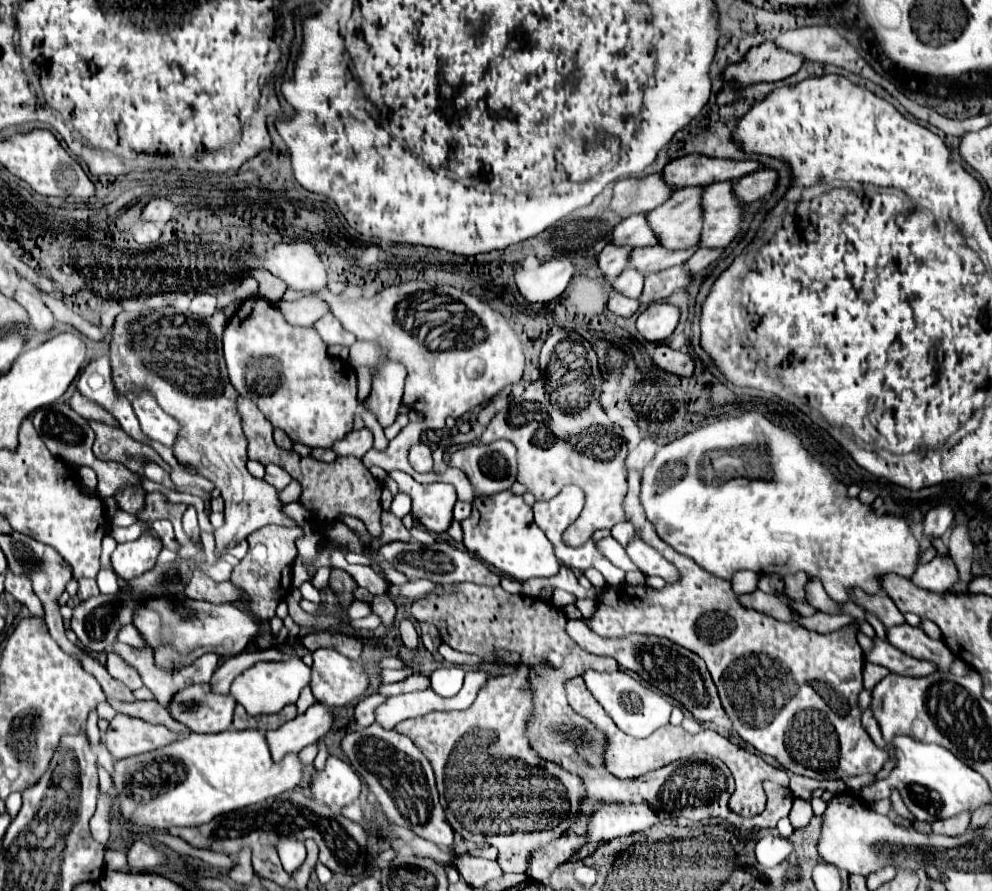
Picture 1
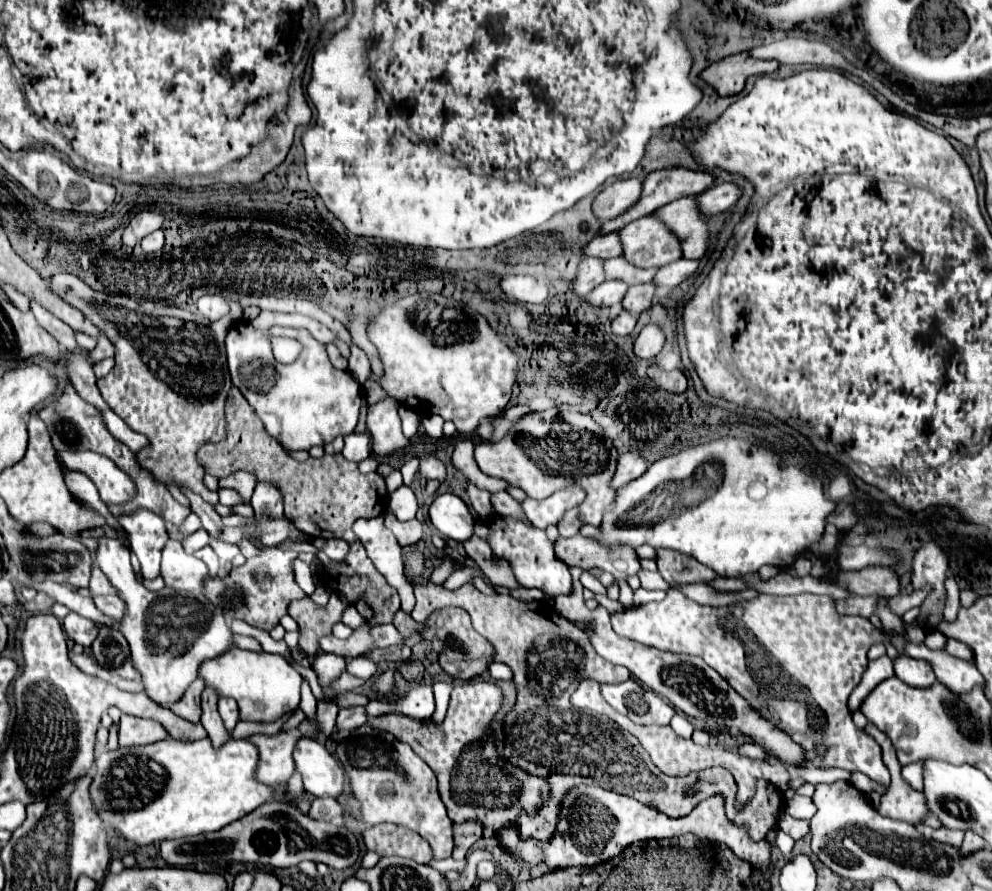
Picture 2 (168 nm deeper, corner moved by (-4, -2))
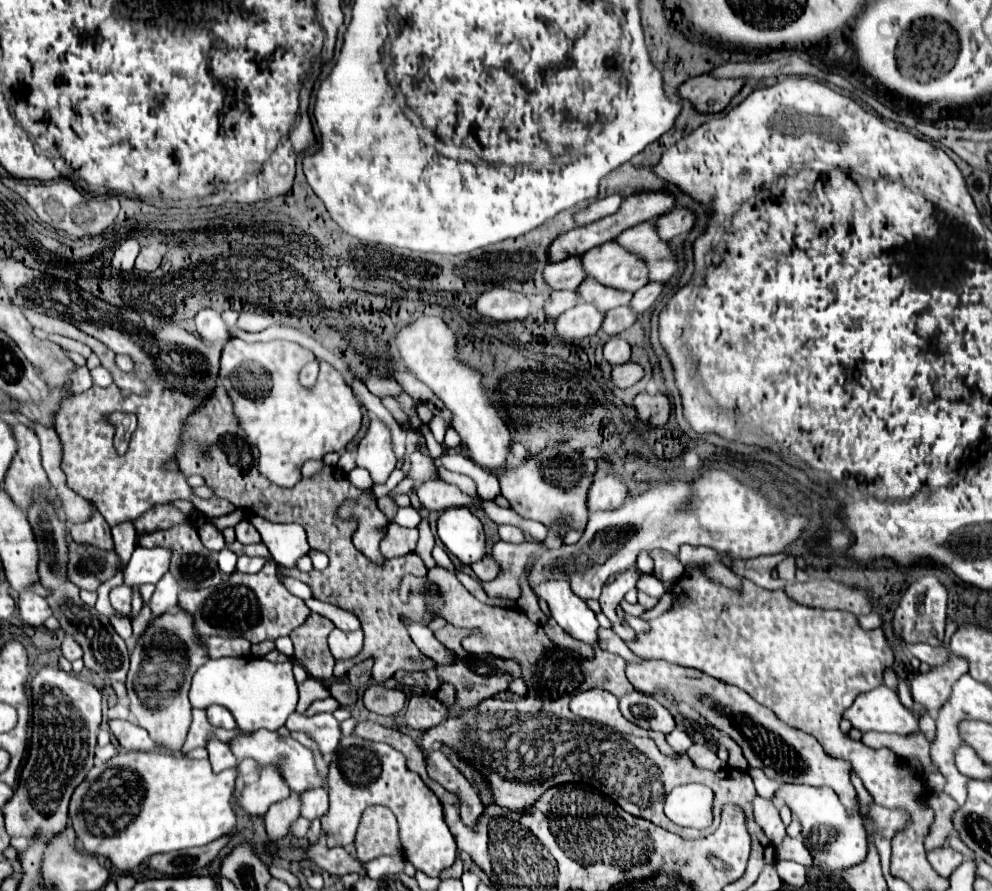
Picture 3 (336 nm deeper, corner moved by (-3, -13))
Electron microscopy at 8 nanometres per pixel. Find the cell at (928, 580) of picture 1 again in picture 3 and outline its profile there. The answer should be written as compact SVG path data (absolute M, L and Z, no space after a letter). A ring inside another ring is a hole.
M870 612L870 614L866 614L866 616L858 616L858 620L860 620L860 626L866 628L866 630L870 630L870 628L880 628L880 626L882 626L882 618L880 618L876 612Z

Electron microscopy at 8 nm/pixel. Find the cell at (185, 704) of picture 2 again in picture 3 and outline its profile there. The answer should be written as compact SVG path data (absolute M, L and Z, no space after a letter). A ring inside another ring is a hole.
M194 708L192 710L192 724L190 724L190 730L188 730L188 736L186 736L182 750L190 752L198 746L206 746L206 742L210 738L218 738L218 740L226 742L226 736L228 736L228 730L220 730L220 728L212 726L206 718L206 712Z

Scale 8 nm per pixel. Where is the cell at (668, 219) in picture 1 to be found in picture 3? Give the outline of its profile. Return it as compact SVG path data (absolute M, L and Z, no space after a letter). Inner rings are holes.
M614 240L588 250L582 256L582 264L588 276L594 276L610 288L636 292L648 284L648 266L644 260L634 252L620 248Z

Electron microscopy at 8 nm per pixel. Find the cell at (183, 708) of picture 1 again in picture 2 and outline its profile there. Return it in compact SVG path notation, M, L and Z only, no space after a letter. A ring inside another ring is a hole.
M219 697L219 703L217 703L217 709L219 709L219 715L227 727L227 731L233 731L235 723L239 721L239 709L237 709L237 703L229 697Z

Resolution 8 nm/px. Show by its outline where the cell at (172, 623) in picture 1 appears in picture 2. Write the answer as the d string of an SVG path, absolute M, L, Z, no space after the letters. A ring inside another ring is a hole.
M99 537L97 565L115 585L121 599L127 603L127 615L121 623L121 633L131 647L131 661L141 675L145 693L155 703L165 707L177 703L185 695L187 687L195 681L197 665L201 663L201 659L211 659L231 649L233 633L225 623L223 613L219 609L213 609L213 605L209 605L209 601L205 599L193 601L187 593L181 593L179 607L179 591L169 587L161 589L159 593L147 591L135 579L129 563L129 549L117 539Z

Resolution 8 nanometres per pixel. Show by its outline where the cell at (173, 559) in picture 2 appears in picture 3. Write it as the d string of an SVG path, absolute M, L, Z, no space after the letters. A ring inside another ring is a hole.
M166 572L162 576L162 580L156 584L156 590L154 590L152 598L150 598L152 618L172 610L172 606L178 604L178 592L180 592L180 588L176 584L176 578L170 572Z

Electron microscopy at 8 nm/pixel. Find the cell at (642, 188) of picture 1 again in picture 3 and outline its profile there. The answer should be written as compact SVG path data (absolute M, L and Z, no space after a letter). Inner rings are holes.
M612 194L608 198L602 198L602 200L594 200L588 208L580 210L574 220L578 226L584 226L584 224L592 224L596 220L602 220L604 216L612 216L618 212L620 204L622 204L622 196L620 194Z

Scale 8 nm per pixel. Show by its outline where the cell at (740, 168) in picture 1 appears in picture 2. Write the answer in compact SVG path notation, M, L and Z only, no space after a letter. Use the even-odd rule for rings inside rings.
M673 167L673 169L661 169L661 171L653 171L649 173L645 179L643 179L643 189L641 189L641 197L639 201L629 207L625 213L621 213L619 217L611 219L611 221L605 221L599 229L599 235L607 235L611 231L617 231L621 227L625 227L627 223L639 219L639 217L645 217L649 213L653 213L653 209L659 209L661 205L665 203L671 203L675 199L681 199L681 197L691 197L691 195L699 195L703 193L705 189L709 189L713 185L713 177L709 173L699 173L699 171L689 171L689 169L681 169L681 167Z

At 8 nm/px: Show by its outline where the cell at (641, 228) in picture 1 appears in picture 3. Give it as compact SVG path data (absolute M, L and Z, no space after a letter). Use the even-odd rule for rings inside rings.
M578 256L548 264L544 268L544 278L546 278L548 286L552 286L554 290L576 290L578 284L586 280L584 268L580 268Z

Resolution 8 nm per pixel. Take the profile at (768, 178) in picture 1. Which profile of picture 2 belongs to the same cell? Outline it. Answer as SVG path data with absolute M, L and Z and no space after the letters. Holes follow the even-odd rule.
M717 183L715 187L709 187L701 195L697 195L697 209L701 215L711 217L721 211L727 211L735 205L741 191L733 183Z

